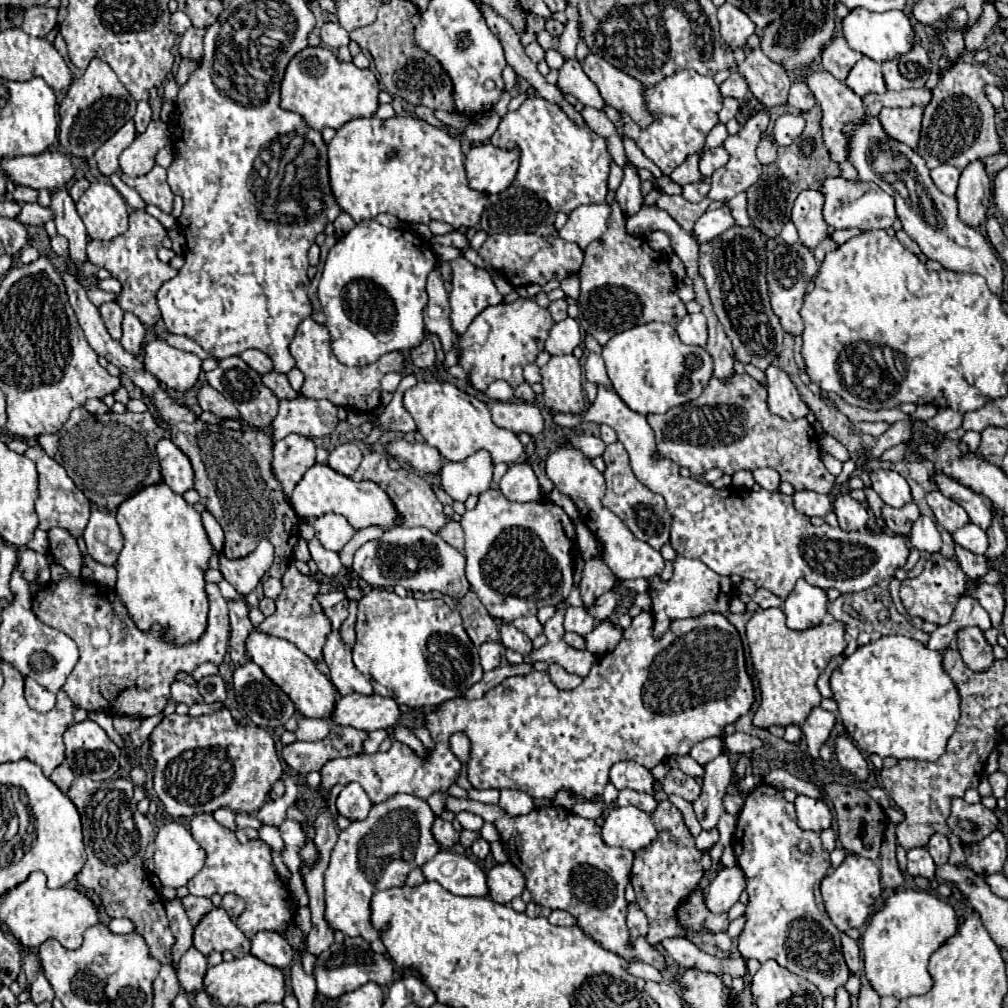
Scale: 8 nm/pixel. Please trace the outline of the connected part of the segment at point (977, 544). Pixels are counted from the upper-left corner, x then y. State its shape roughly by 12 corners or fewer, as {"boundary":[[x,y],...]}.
{"boundary":[[968,522],[952,534],[956,544],[974,554],[988,550],[988,536]]}

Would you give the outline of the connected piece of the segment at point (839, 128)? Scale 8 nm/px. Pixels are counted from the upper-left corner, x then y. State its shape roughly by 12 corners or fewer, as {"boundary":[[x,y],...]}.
{"boundary":[[832,74],[806,84],[824,112],[824,144],[834,162],[848,160],[848,122],[870,120],[862,98]]}

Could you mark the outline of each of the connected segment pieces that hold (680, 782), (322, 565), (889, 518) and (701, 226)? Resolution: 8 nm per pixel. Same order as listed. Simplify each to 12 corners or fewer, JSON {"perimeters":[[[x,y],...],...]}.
{"perimeters":[[[678,766],[662,780],[668,796],[694,802],[702,792],[692,776]],[[316,538],[308,542],[312,560],[324,576],[342,570],[338,554],[322,548]],[[914,502],[904,508],[882,508],[886,528],[910,536],[920,510]],[[728,204],[706,210],[694,224],[698,244],[710,242],[730,226]]]}

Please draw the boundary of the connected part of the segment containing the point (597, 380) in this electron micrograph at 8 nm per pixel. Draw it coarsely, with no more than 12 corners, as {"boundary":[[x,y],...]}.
{"boundary":[[590,352],[584,364],[586,380],[612,390],[600,354]]}

